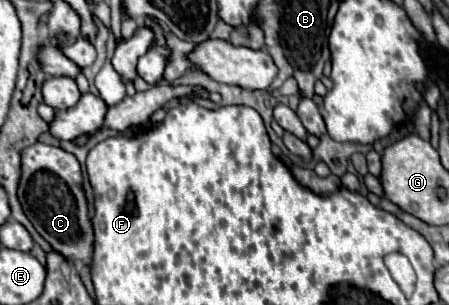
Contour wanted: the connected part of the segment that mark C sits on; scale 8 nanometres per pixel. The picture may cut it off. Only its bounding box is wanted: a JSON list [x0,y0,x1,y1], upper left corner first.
[18,143,94,267]

